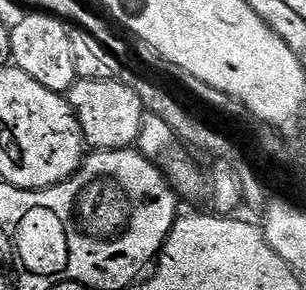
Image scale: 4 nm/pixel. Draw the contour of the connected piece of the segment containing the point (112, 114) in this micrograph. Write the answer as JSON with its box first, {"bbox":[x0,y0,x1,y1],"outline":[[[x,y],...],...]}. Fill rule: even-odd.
{"bbox":[68,78,144,151],"outline":[[[77,78],[70,86],[68,98],[87,148],[96,151],[124,150],[137,144],[144,110],[140,97],[136,97],[128,85],[121,84],[118,80]]]}

